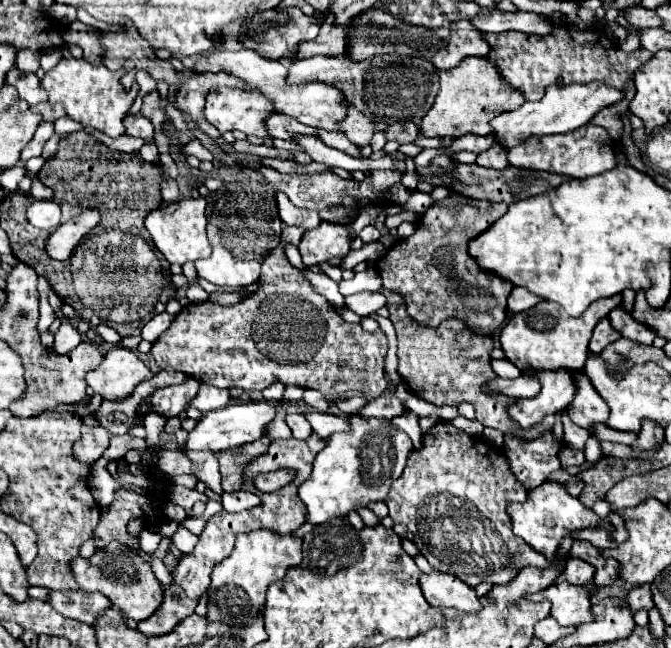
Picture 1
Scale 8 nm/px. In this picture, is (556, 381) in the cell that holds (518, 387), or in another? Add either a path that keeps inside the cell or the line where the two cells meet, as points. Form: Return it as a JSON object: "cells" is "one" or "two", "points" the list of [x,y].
{"cells":"two","points":[[515,400],[534,398],[535,396],[538,396],[538,393],[541,391],[542,388],[540,381],[537,378],[534,378],[533,376],[522,375]]}

